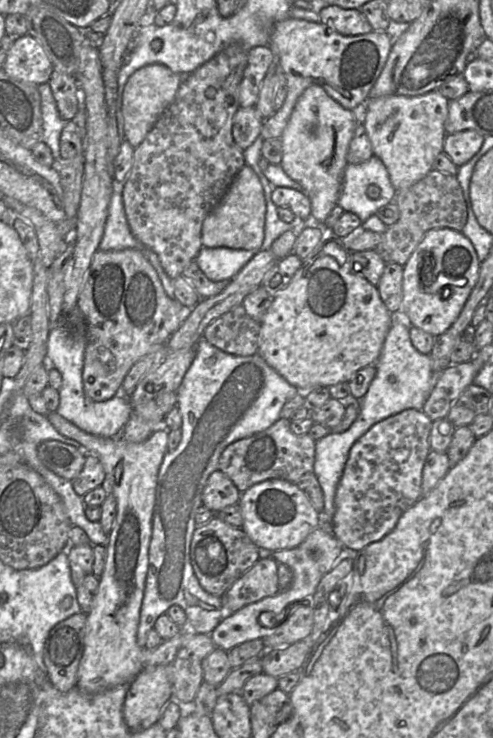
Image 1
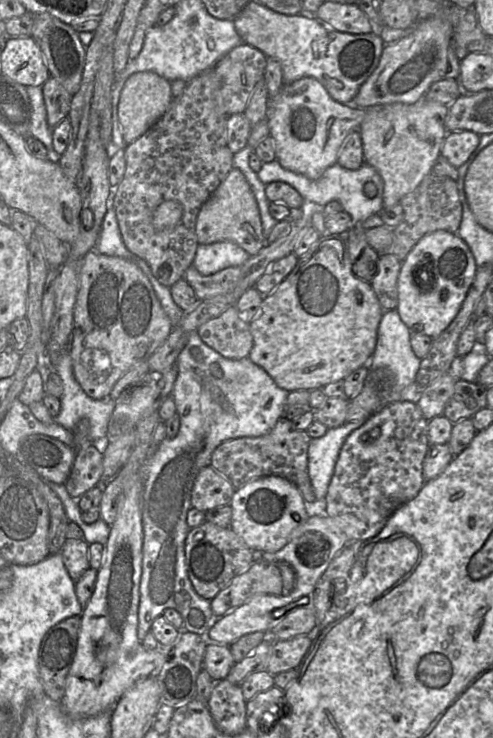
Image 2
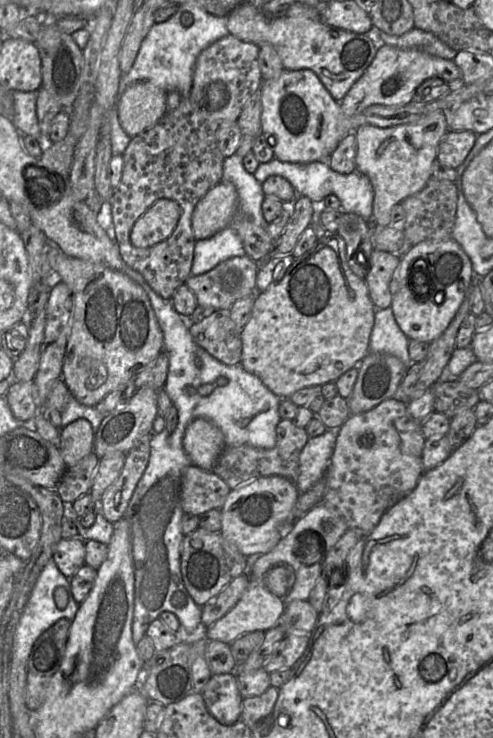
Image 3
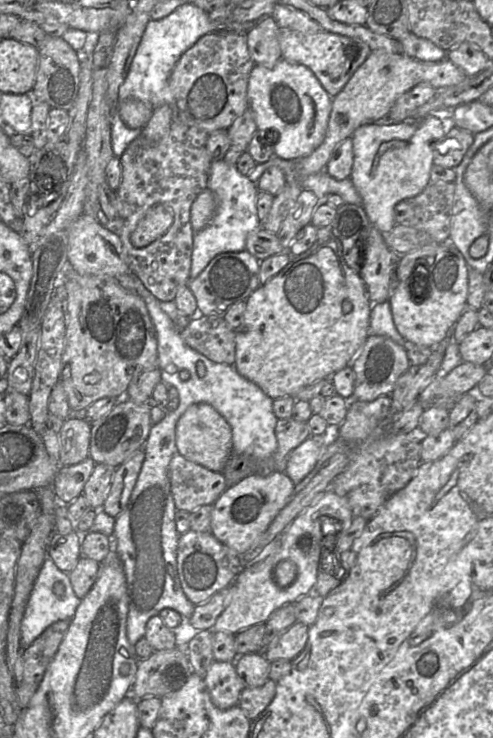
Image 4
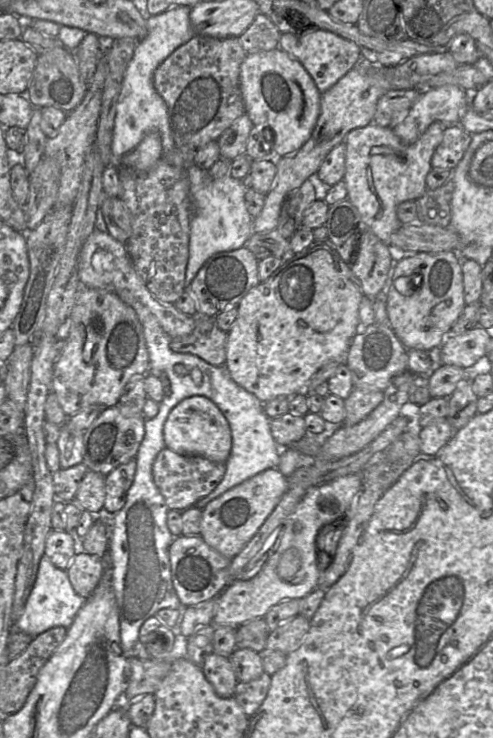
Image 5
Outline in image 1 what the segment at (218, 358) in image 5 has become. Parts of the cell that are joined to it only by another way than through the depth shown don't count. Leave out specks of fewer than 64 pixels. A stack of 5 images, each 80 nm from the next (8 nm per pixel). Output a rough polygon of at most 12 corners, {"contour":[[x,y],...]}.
{"contour":[[241,304],[202,338],[228,354],[258,352],[260,329]]}

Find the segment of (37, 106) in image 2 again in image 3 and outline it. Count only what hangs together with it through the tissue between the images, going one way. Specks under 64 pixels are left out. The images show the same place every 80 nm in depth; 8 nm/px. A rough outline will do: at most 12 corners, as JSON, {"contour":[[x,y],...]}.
{"contour":[[13,91],[13,116],[20,133],[42,151],[52,142],[41,134],[37,91]]}

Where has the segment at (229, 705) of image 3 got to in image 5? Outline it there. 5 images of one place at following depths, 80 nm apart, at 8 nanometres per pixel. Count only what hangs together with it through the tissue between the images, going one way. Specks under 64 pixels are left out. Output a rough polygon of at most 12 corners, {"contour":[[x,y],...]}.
{"contour":[[212,652],[201,670],[218,696],[234,696],[228,658]]}

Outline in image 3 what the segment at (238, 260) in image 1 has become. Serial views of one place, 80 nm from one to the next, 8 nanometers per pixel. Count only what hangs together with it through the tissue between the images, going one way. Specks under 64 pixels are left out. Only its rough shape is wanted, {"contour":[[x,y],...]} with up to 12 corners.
{"contour":[[227,227],[196,241],[191,275],[245,255],[236,230]]}

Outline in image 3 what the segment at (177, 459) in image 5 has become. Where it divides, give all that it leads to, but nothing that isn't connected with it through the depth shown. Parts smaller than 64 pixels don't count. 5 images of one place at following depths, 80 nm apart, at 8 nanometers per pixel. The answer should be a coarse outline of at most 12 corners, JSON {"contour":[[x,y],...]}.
{"contour":[[188,466],[183,512],[221,509],[231,488],[212,471]]}

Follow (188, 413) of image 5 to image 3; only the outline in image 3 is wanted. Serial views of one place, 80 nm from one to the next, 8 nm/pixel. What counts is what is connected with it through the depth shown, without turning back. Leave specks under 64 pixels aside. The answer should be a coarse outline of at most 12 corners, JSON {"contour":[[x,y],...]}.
{"contour":[[205,418],[188,424],[182,444],[191,464],[212,471],[226,447]]}

